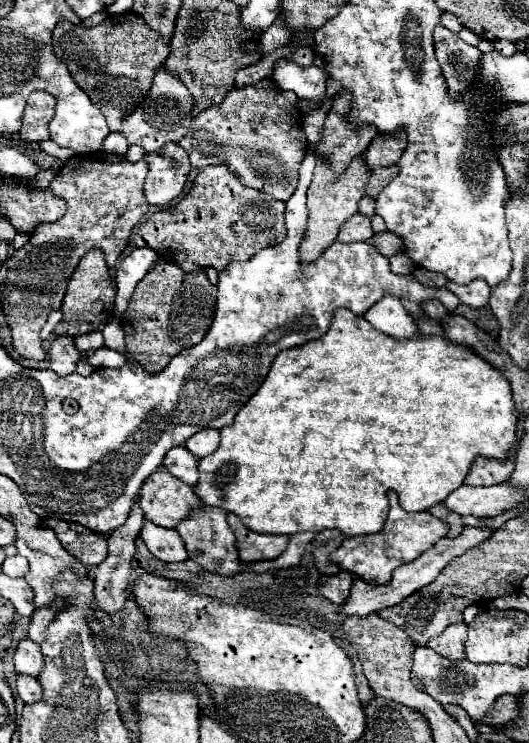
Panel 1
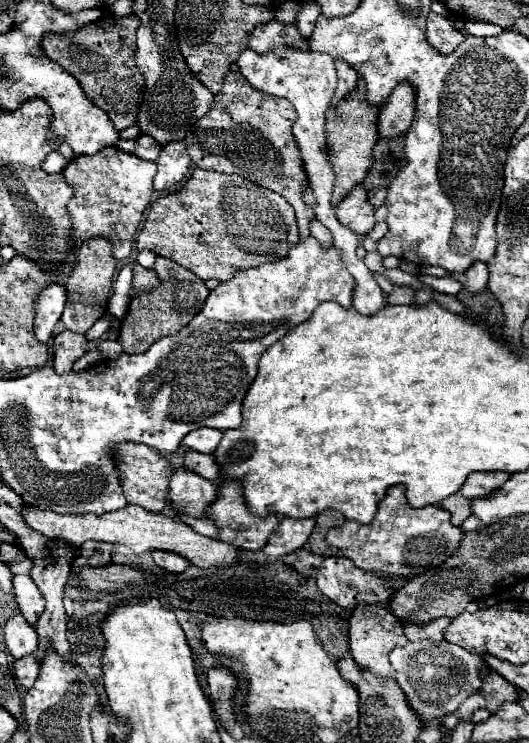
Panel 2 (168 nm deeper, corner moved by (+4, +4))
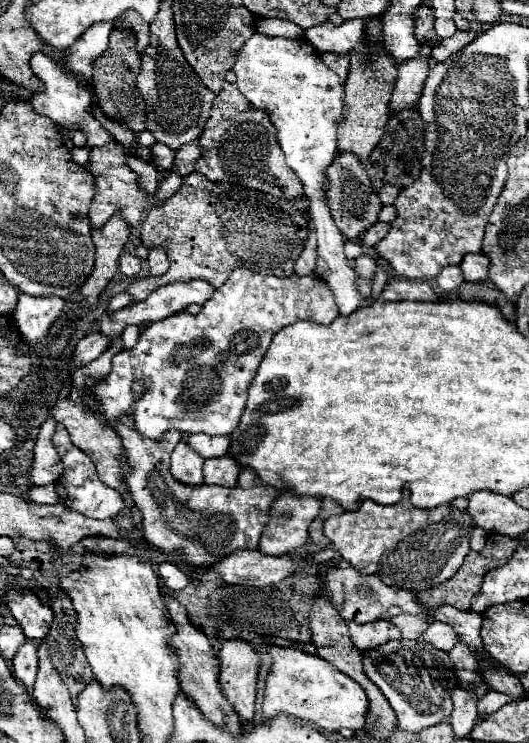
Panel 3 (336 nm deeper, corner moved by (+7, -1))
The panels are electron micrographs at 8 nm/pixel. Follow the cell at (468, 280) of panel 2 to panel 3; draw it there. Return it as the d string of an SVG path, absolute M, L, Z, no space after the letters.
M483 253L467 255L467 257L461 261L459 267L461 267L463 277L465 277L467 283L479 283L479 281L485 281L485 279L487 279L489 259L485 259Z

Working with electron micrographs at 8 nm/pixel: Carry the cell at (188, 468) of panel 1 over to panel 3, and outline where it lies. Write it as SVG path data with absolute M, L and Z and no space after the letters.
M227 455L213 457L213 459L205 459L205 463L203 463L203 475L205 475L205 483L209 483L209 485L233 487L237 483L239 467Z

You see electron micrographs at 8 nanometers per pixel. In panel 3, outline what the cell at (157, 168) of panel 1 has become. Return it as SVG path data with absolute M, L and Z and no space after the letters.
M193 141L193 143L187 143L185 147L177 149L175 151L175 171L179 175L185 175L187 171L191 173L193 171L193 163L197 161L197 157L201 157L201 149L199 149L199 141Z

